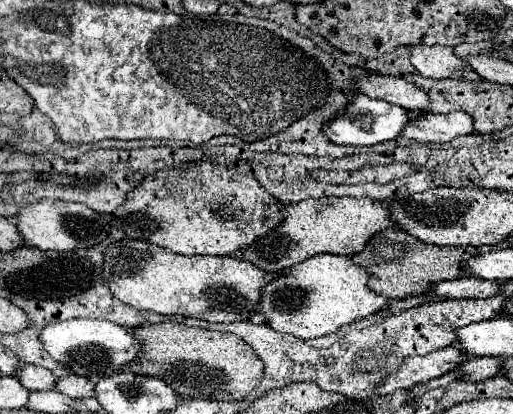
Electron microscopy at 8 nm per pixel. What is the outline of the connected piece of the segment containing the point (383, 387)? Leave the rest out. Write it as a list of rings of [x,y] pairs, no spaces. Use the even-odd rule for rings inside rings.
[[[458,345],[446,347],[422,357],[408,357],[396,373],[386,377],[378,385],[378,393],[386,395],[396,389],[412,389],[418,383],[426,383],[434,377],[442,377],[448,371],[454,371],[462,361],[466,361],[468,355],[462,353]]]

